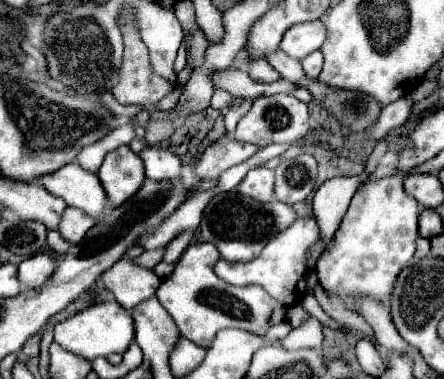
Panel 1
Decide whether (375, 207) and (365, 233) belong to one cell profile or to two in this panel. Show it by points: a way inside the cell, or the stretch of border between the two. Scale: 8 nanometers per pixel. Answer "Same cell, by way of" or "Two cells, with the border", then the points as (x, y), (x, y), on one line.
Same cell, by way of (371, 220)

